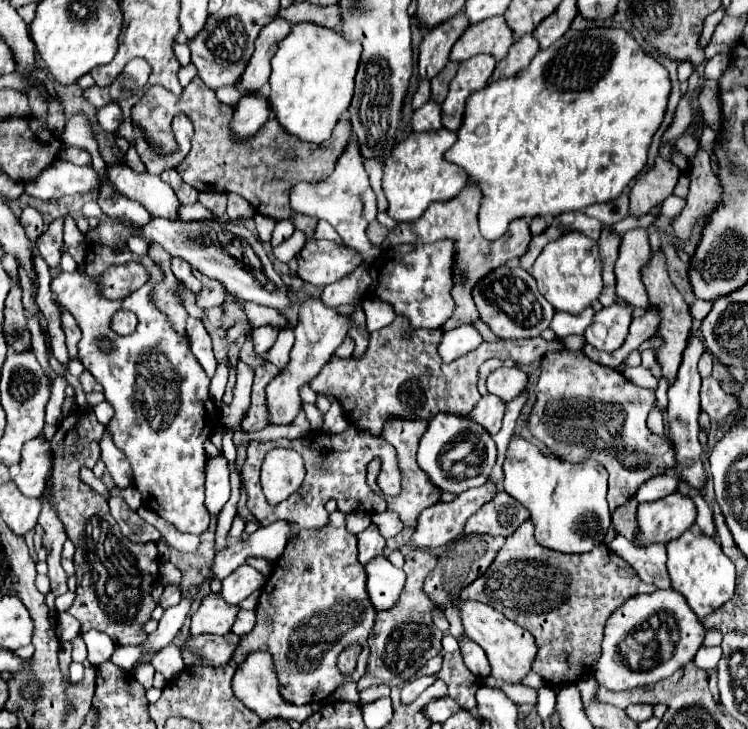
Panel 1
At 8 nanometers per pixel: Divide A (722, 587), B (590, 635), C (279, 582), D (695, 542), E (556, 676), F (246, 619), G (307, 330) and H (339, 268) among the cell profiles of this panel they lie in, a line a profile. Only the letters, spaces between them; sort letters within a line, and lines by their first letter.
A D
B E
C
F
G
H

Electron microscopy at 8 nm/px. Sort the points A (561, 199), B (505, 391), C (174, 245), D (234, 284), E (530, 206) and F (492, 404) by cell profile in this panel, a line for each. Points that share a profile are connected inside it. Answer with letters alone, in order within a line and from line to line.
A E
B
C D
F

